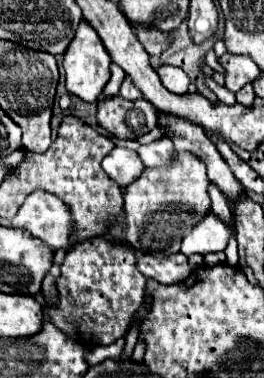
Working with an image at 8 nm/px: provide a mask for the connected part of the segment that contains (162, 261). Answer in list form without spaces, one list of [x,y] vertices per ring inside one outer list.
[[[182,252],[166,258],[142,254],[138,256],[136,266],[146,278],[156,278],[160,284],[178,284],[184,278],[188,278],[188,274],[192,272],[188,264],[188,256],[184,256]]]

